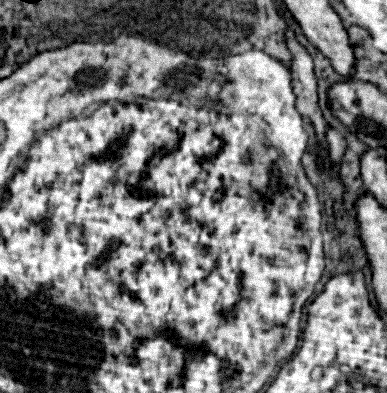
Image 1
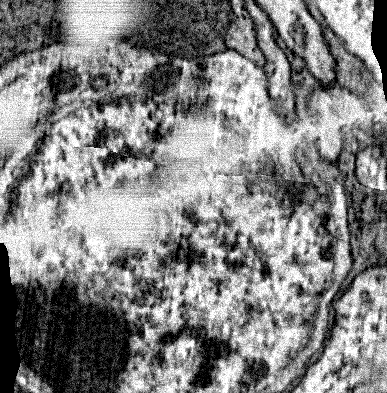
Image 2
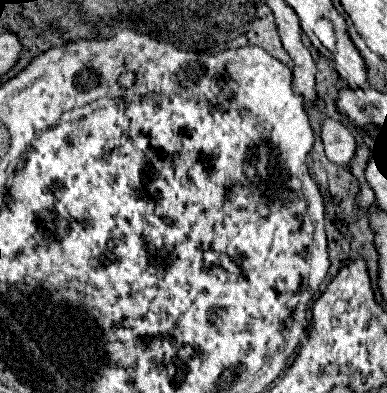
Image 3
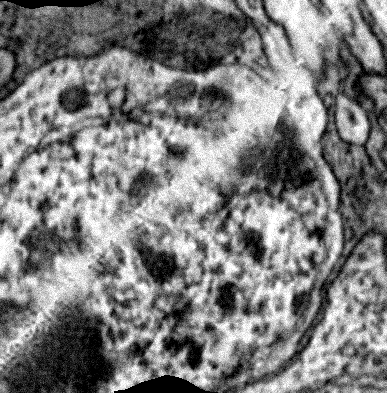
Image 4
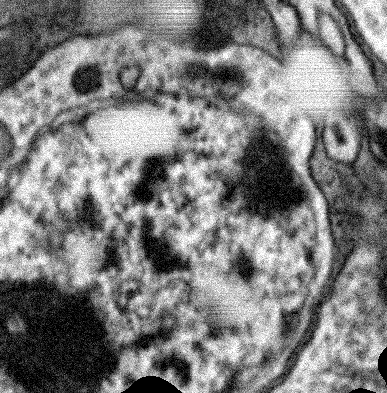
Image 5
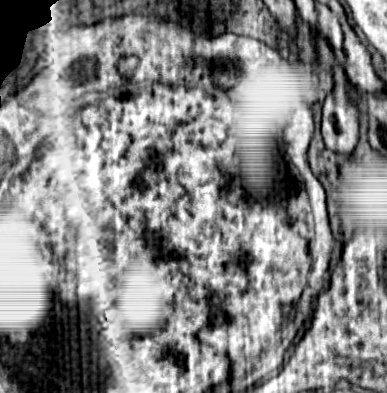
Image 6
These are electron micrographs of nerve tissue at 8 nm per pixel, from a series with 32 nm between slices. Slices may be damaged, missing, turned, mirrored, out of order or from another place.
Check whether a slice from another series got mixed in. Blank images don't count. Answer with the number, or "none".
none

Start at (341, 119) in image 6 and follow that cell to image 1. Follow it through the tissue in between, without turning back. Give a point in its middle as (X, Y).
(337, 143)

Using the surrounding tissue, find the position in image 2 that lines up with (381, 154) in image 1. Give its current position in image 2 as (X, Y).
(374, 150)

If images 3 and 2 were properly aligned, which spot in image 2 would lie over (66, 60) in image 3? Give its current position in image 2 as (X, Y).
(41, 62)

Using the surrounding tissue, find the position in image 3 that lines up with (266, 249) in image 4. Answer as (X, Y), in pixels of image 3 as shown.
(254, 268)

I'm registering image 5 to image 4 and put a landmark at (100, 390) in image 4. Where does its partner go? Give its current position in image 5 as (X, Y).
(103, 381)

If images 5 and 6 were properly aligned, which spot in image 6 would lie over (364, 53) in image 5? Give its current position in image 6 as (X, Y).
(362, 44)

